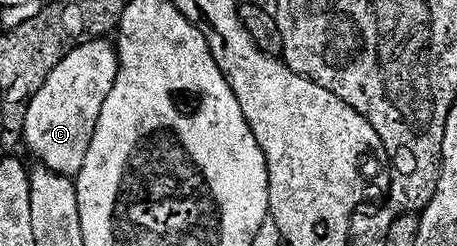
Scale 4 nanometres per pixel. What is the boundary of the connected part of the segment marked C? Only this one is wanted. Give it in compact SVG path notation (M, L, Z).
M105 38L94 39L79 47L71 49L62 57L60 65L52 69L48 81L32 97L32 101L26 106L26 120L22 137L24 147L38 158L41 166L55 171L57 175L77 177L84 165L84 157L88 157L88 149L92 145L92 137L96 133L96 121L100 121L100 109L104 101L108 101L108 93L112 93L112 85L116 85L116 73L118 72L118 53L113 42Z

